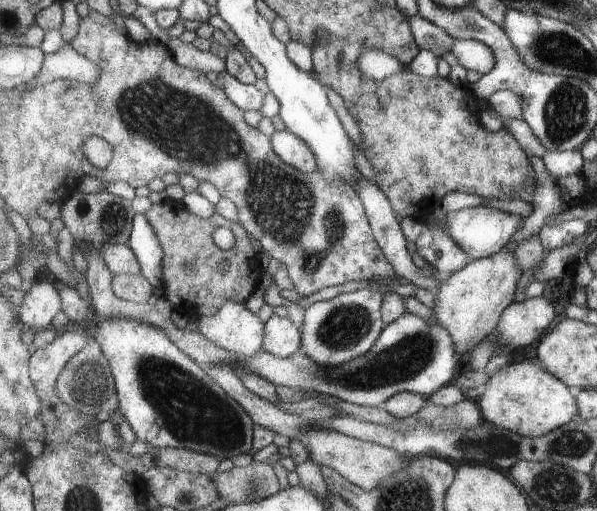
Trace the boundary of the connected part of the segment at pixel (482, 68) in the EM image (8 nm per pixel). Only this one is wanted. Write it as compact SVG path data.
M456 38L452 53L462 67L478 71L481 76L490 73L497 63L494 49L488 47L486 43L474 39L460 40Z

